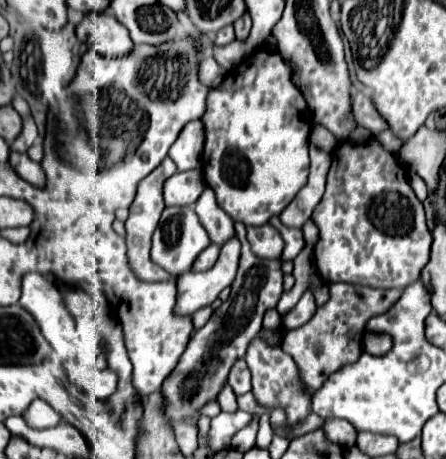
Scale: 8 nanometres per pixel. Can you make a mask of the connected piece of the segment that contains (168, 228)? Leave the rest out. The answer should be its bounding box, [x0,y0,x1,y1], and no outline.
[151,206,209,276]

